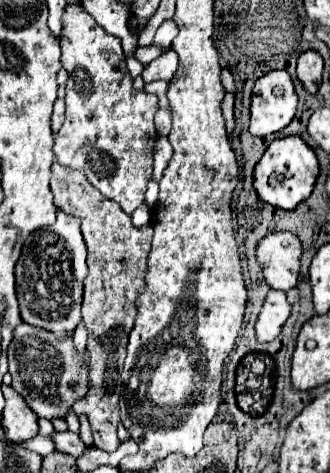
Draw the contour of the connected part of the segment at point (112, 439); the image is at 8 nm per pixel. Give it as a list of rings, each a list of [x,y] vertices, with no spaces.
[[[52,164],[52,182],[50,182],[54,204],[80,218],[82,236],[88,248],[88,276],[84,278],[84,302],[82,302],[82,320],[88,330],[88,394],[76,400],[72,410],[80,416],[86,414],[92,426],[94,444],[112,452],[118,448],[120,440],[116,428],[120,424],[118,398],[120,398],[120,368],[126,358],[128,334],[134,326],[138,306],[136,298],[146,288],[148,272],[148,254],[152,248],[152,224],[136,228],[130,216],[120,210],[120,204],[102,196],[82,172]]]

